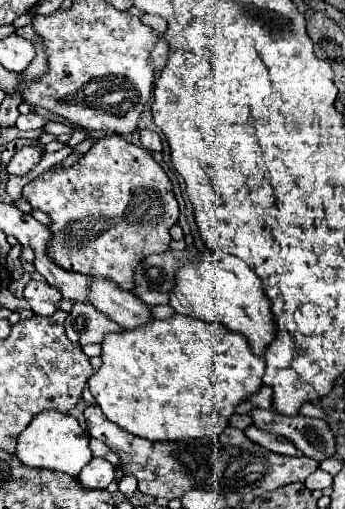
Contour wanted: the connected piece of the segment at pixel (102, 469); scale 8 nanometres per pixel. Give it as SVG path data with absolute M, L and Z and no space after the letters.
M93 458L77 476L77 480L91 488L91 490L97 490L97 488L107 488L115 478L115 468L111 466L111 462L103 460L103 458Z

